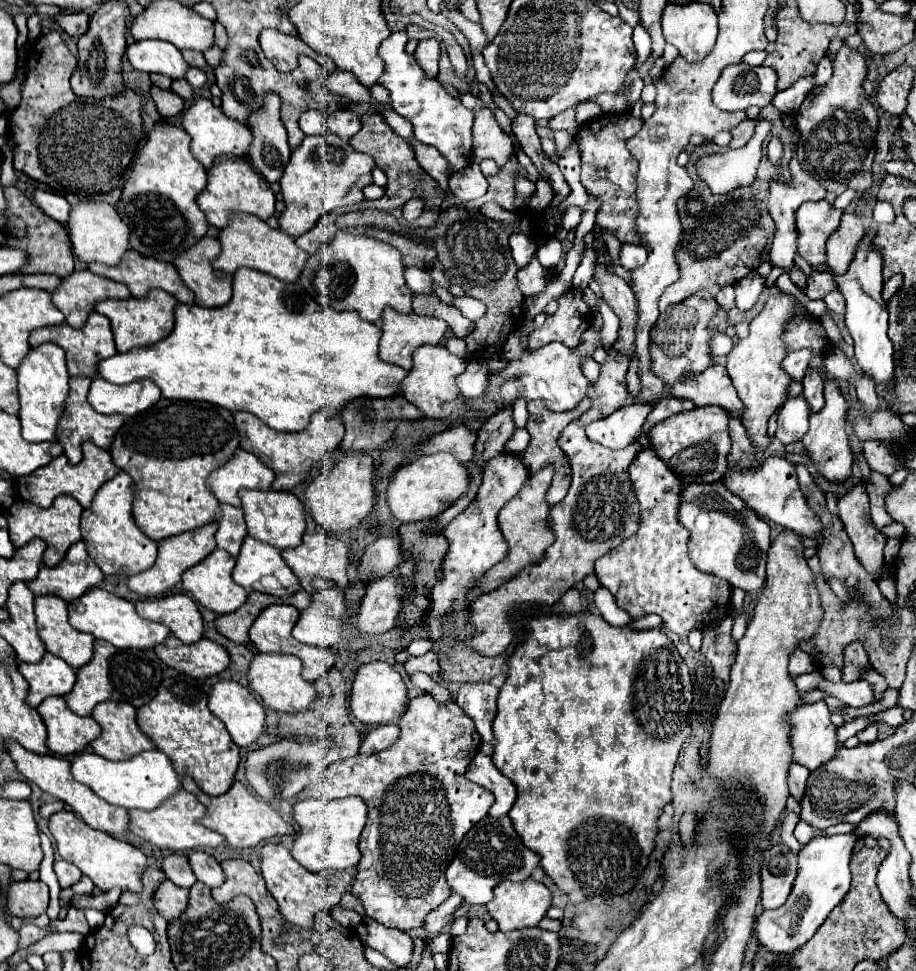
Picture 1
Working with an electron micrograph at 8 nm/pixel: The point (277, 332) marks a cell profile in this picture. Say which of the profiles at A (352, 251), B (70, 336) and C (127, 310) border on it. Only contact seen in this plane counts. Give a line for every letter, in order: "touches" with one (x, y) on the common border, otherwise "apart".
A: touches (335, 309)
B: touches (103, 359)
C: touches (157, 341)

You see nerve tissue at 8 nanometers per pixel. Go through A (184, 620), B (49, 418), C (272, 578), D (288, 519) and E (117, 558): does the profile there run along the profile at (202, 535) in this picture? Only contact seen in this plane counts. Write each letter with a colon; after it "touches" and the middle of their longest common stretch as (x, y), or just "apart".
A: touches (157, 596)
B: apart
C: apart
D: apart
E: touches (150, 566)

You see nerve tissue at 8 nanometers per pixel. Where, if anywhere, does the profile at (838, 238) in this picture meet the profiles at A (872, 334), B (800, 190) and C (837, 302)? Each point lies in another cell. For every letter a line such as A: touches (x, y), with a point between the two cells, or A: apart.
A: touches (852, 257)
B: apart
C: apart

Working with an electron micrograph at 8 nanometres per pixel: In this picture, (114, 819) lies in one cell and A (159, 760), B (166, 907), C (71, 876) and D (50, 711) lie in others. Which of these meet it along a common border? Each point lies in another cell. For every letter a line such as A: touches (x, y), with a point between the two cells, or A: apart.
A: touches (93, 791)
B: apart
C: apart
D: touches (56, 755)

